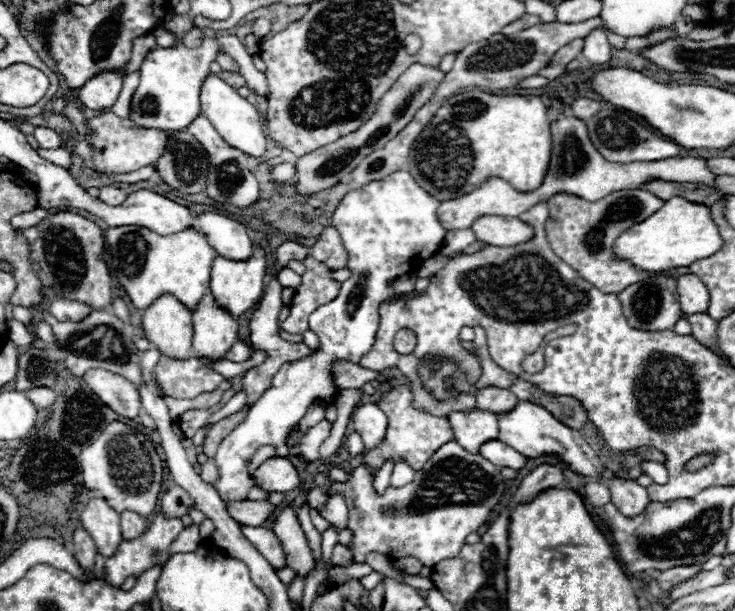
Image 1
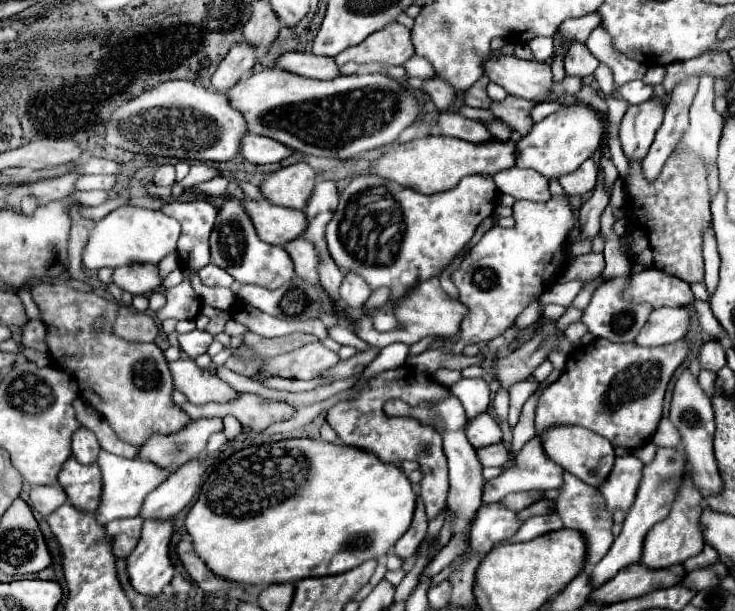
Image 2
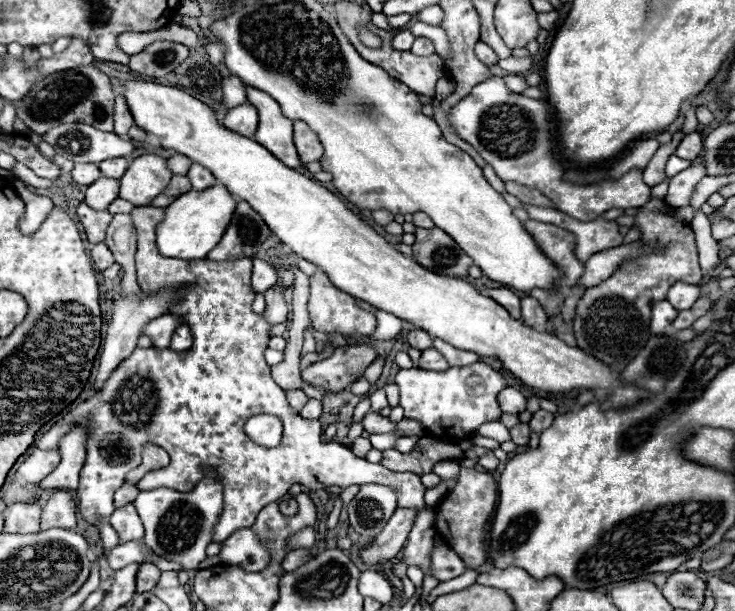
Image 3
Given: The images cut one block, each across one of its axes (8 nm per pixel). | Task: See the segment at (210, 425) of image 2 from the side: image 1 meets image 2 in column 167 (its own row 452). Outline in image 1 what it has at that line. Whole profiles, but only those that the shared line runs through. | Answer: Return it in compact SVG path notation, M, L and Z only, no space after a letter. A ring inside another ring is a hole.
M452 440L450 444L444 444L442 448L438 448L438 452L434 452L434 456L426 462L426 468L422 468L414 476L414 480L402 488L388 486L386 494L378 496L372 486L370 470L366 466L358 466L356 470L350 472L346 482L332 482L328 488L328 496L342 494L346 500L346 506L348 506L348 526L346 528L352 532L350 552L354 556L354 562L364 564L366 556L370 552L378 552L390 560L414 556L424 566L432 568L446 558L458 556L458 552L464 546L464 538L470 532L476 532L488 520L492 508L500 502L504 490L506 490L506 478L502 476L498 466L494 466L492 462L484 460L478 454L470 454L468 450L464 450L462 446L458 446Z

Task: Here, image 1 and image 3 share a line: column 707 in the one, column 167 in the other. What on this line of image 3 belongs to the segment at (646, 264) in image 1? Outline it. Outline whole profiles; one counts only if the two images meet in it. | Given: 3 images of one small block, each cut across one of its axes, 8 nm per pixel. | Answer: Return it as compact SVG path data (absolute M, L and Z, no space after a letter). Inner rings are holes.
M214 184L202 192L190 190L178 196L170 206L164 208L164 220L156 226L156 246L162 256L182 258L182 260L200 260L220 242L226 226L232 220L236 208L234 196L222 186Z

